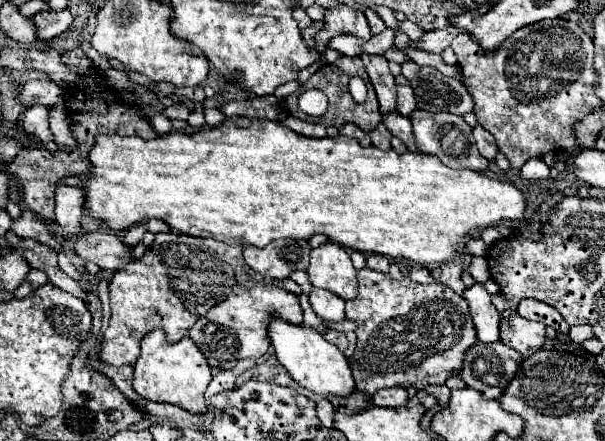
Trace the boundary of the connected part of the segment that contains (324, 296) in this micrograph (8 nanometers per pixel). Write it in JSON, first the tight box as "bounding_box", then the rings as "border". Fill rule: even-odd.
{"bounding_box":[309,287,345,321],"border":[[[313,287],[313,291],[309,293],[309,303],[321,319],[327,319],[327,321],[343,321],[345,319],[345,301],[331,291]]]}

